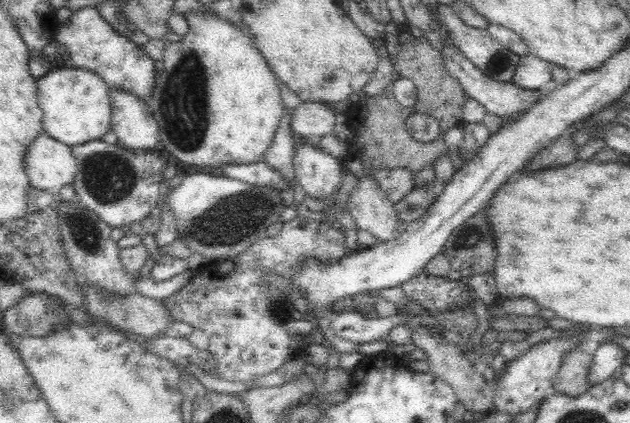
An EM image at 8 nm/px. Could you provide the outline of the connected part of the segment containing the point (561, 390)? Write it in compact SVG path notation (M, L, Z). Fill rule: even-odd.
M578 347L568 351L555 379L553 386L555 392L570 397L586 394L591 387L588 375L592 360L592 355Z

